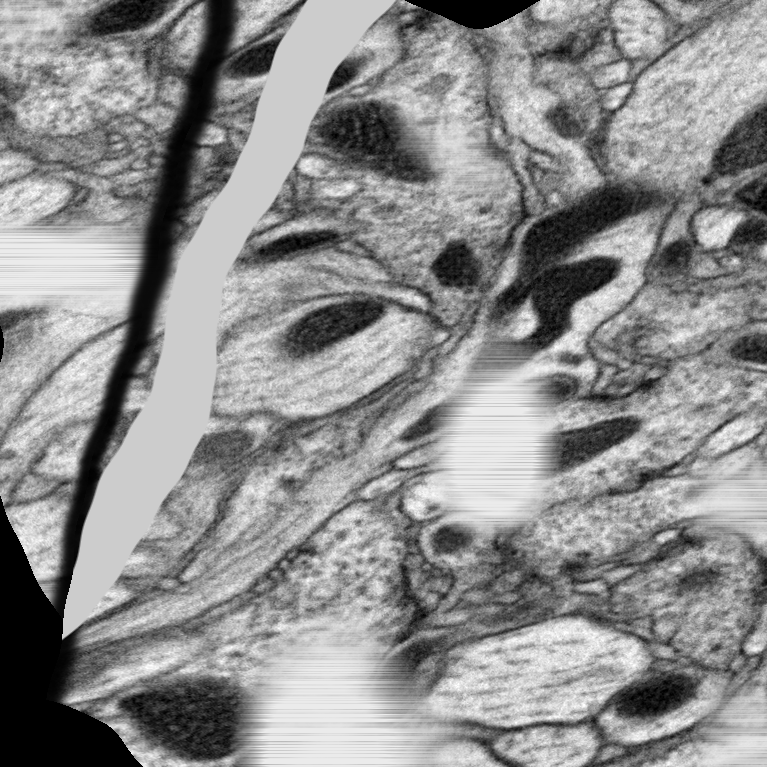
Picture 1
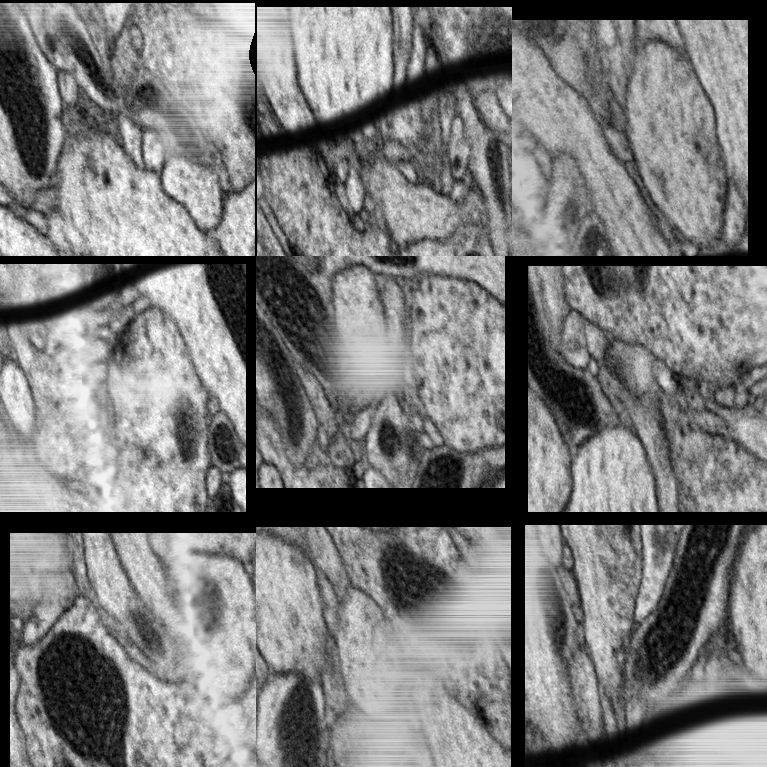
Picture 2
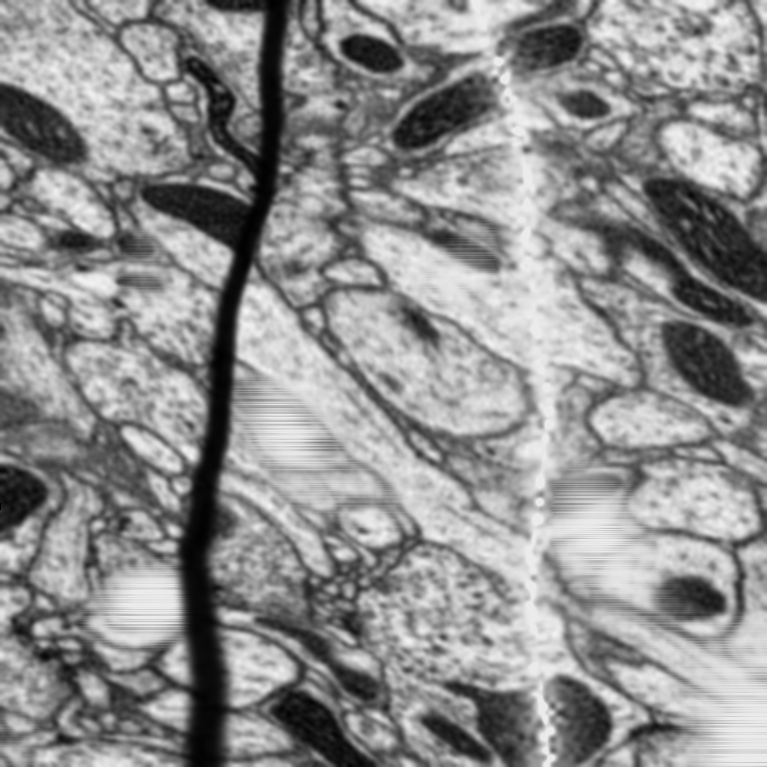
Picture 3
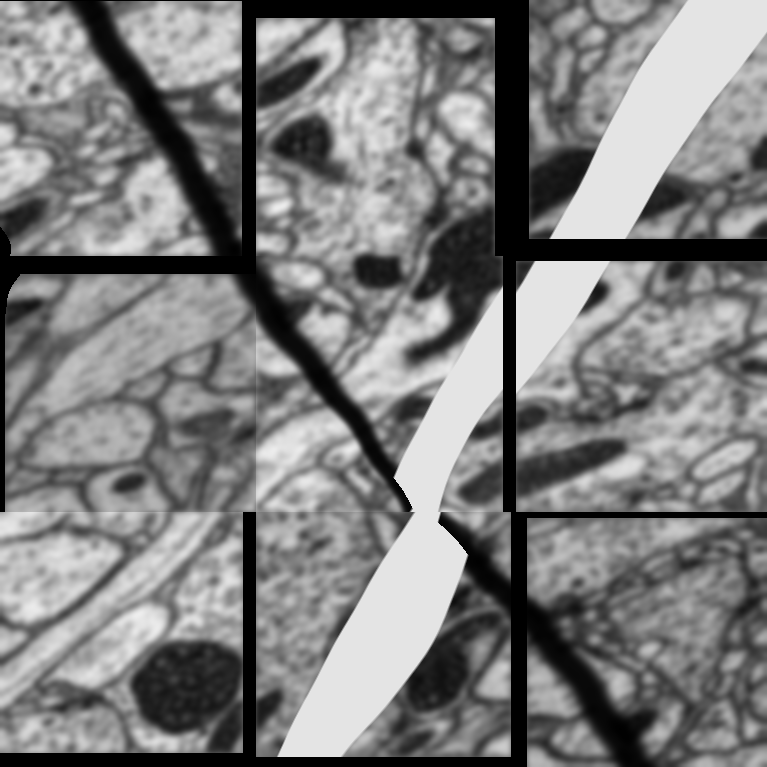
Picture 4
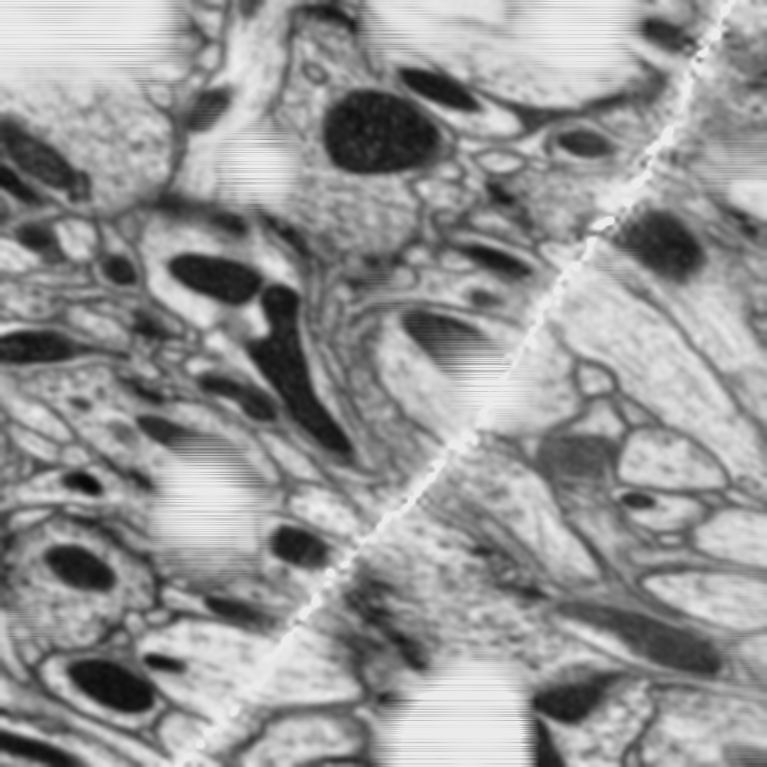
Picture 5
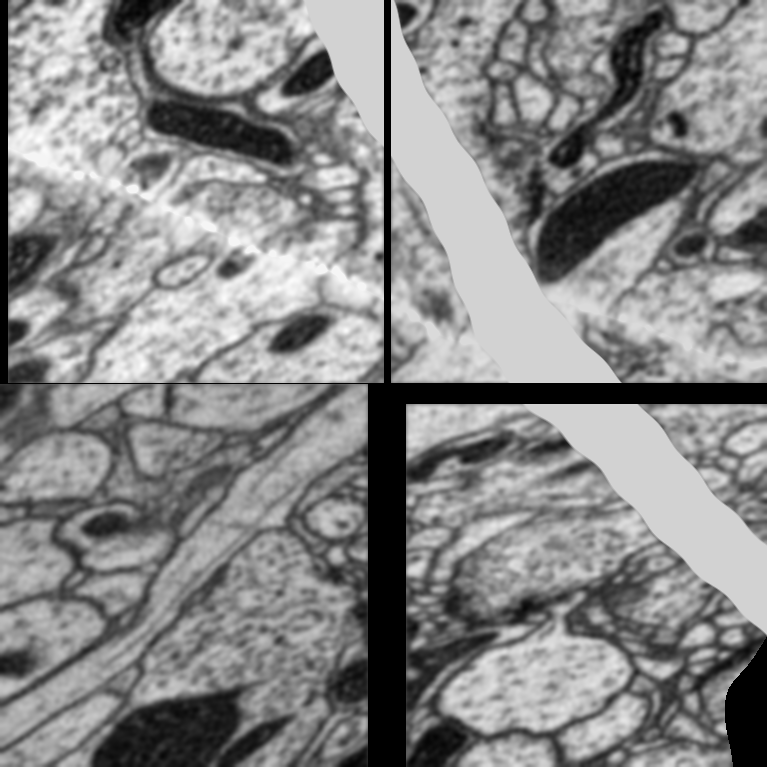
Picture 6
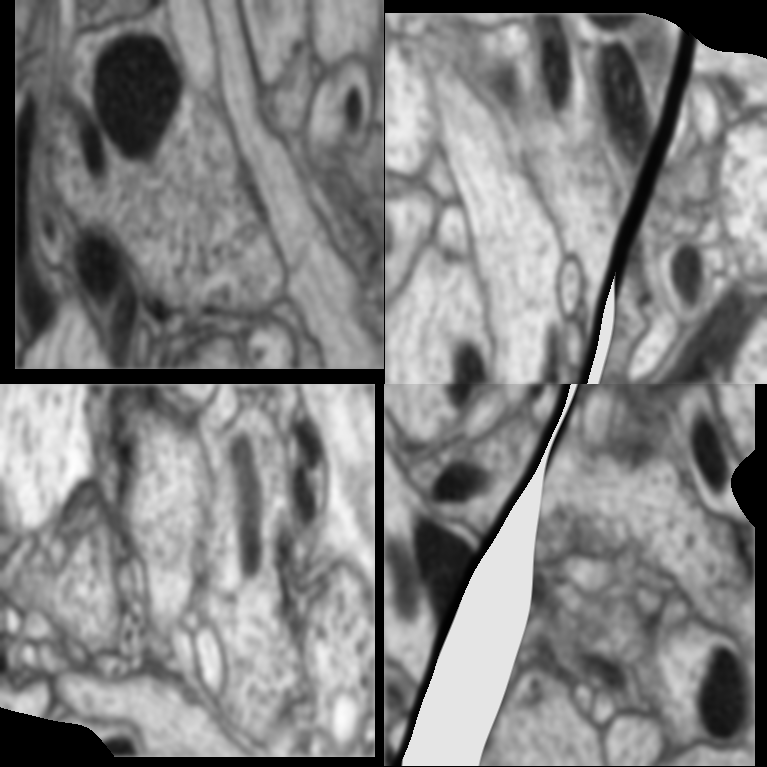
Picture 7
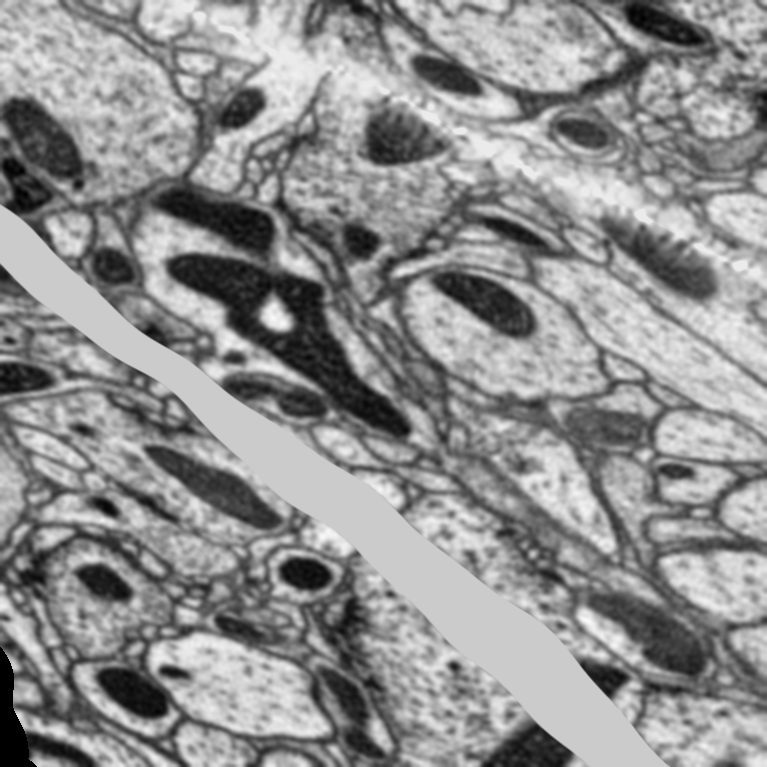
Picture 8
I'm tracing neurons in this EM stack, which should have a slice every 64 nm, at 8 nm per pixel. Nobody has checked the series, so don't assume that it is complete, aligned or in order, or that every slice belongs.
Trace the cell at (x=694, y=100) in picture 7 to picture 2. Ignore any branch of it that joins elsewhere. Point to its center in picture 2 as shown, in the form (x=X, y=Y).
(x=393, y=301)

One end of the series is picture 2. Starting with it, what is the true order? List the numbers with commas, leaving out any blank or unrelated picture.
2, 3, 6, 7, 4, 1, 8, 5

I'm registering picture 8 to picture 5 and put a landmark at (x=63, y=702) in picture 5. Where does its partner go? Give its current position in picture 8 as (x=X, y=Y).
(x=90, y=705)

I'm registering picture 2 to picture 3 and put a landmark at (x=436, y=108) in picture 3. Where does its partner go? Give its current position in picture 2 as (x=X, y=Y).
(x=681, y=631)

